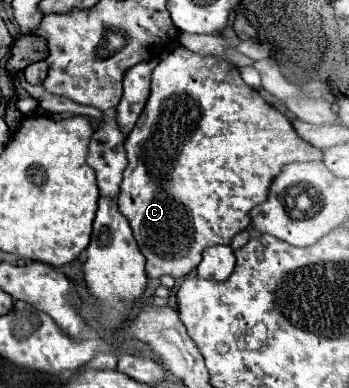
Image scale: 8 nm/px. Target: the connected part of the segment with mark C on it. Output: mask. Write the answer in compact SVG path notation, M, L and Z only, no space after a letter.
M184 46L170 50L154 68L150 98L124 146L128 166L120 184L118 206L134 230L150 278L164 274L184 278L190 274L200 264L204 248L230 244L234 234L250 226L250 210L268 200L268 188L286 164L322 160L322 152L304 142L284 114L244 84L230 60L190 52Z

